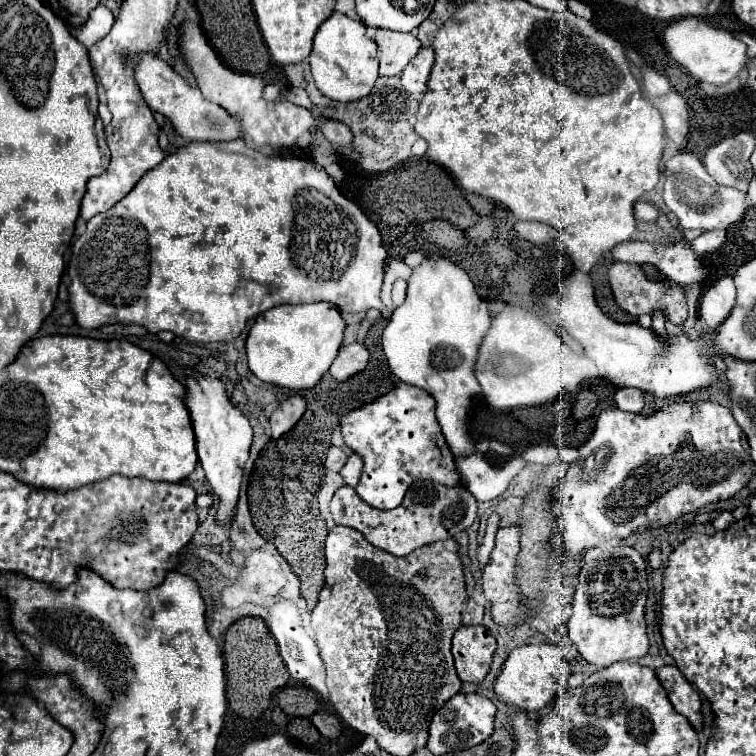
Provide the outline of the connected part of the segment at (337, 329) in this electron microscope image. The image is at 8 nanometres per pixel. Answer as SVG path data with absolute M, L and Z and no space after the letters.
M328 302L296 306L286 304L266 310L254 320L252 328L248 330L248 368L256 378L274 386L284 386L290 390L312 388L336 358L342 346L344 328L346 324L338 308Z

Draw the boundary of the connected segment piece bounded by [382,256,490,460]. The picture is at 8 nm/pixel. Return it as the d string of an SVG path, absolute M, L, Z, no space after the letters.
M426 258L420 266L412 270L412 276L408 278L408 294L402 306L398 306L392 312L390 322L386 324L382 332L382 348L388 360L390 370L406 384L418 386L426 392L430 392L436 400L436 418L442 426L442 434L446 438L448 448L452 450L454 458L476 454L476 442L468 436L466 426L466 414L470 406L470 398L474 394L480 394L480 386L474 378L474 362L478 356L478 346L490 326L490 312L486 302L476 294L472 280L468 274L456 266L448 258Z

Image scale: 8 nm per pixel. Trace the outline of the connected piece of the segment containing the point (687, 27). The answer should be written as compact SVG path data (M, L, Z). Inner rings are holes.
M686 16L682 20L668 24L666 30L664 30L664 46L666 46L666 52L680 66L684 66L692 76L696 76L698 80L716 84L716 86L726 84L732 78L736 78L738 72L746 66L746 60L748 60L744 42L736 40L726 30L716 30L716 28L708 26L704 20L694 18L694 16ZM718 36L720 36L720 40L718 40Z

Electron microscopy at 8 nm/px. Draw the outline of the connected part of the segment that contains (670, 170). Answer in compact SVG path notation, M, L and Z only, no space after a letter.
M680 152L666 162L664 202L676 214L680 226L702 228L702 230L728 228L746 210L746 196L736 188L726 188L716 184L712 176L706 172L700 158L690 152Z

